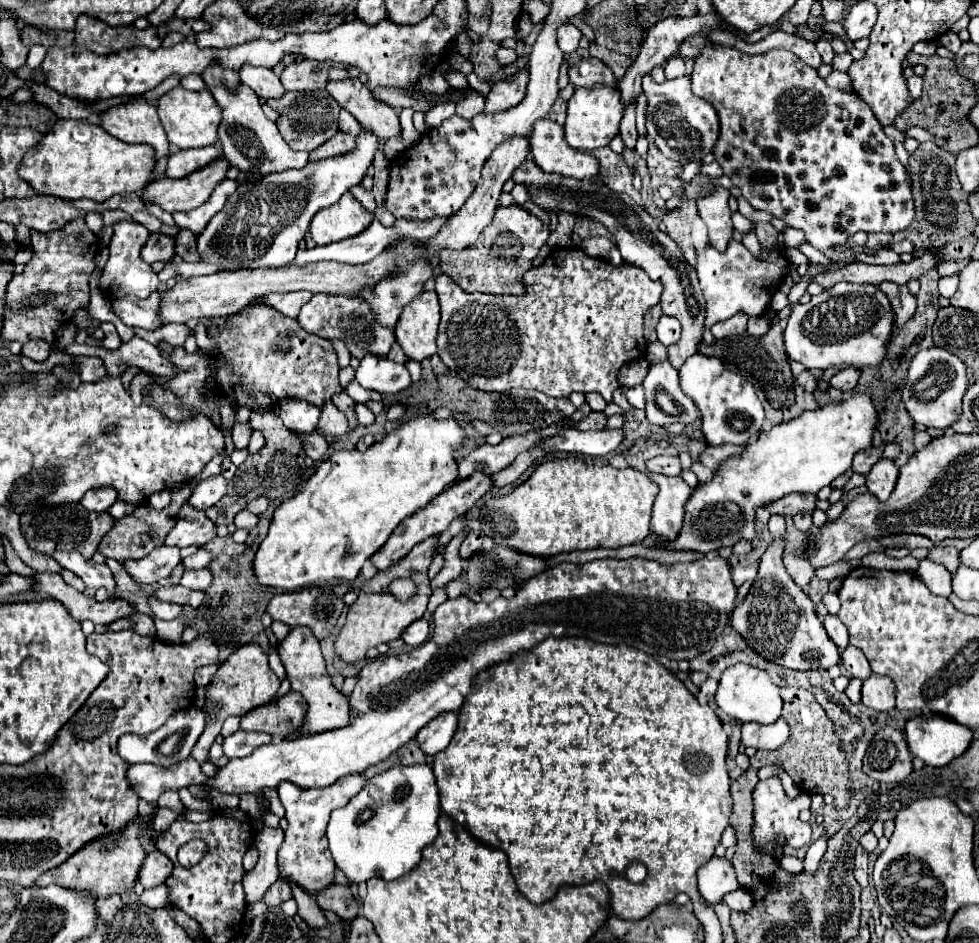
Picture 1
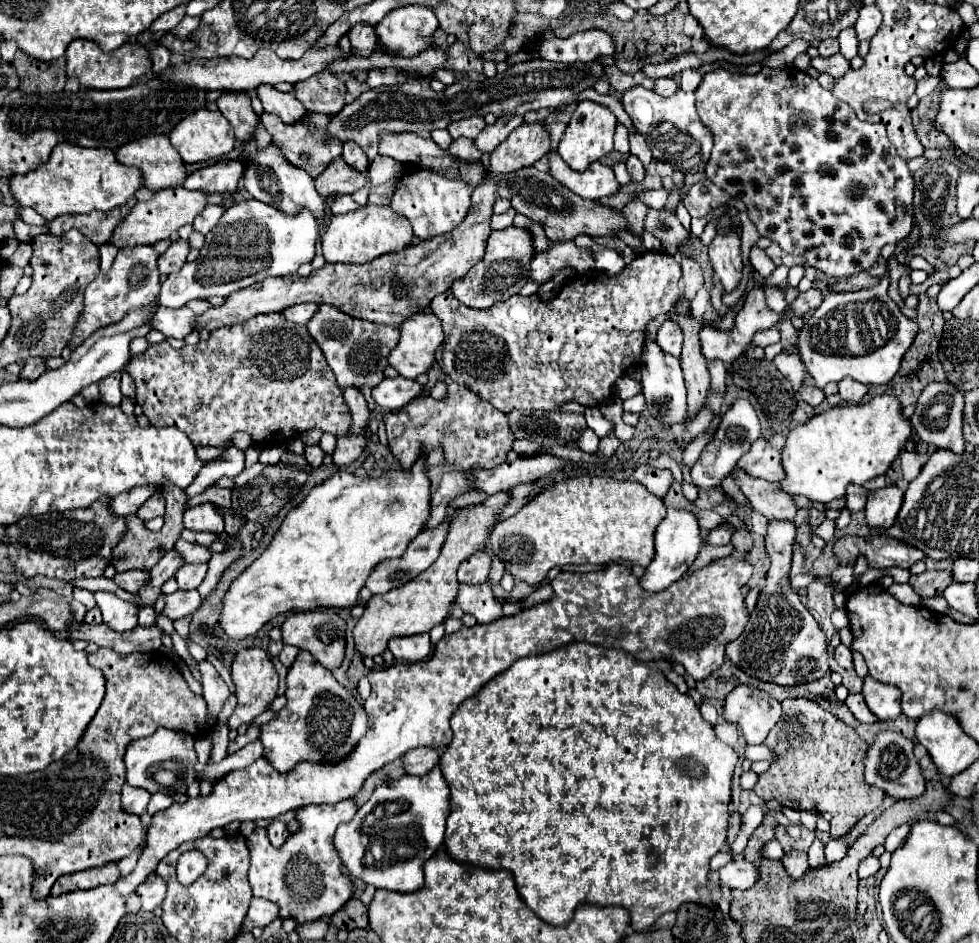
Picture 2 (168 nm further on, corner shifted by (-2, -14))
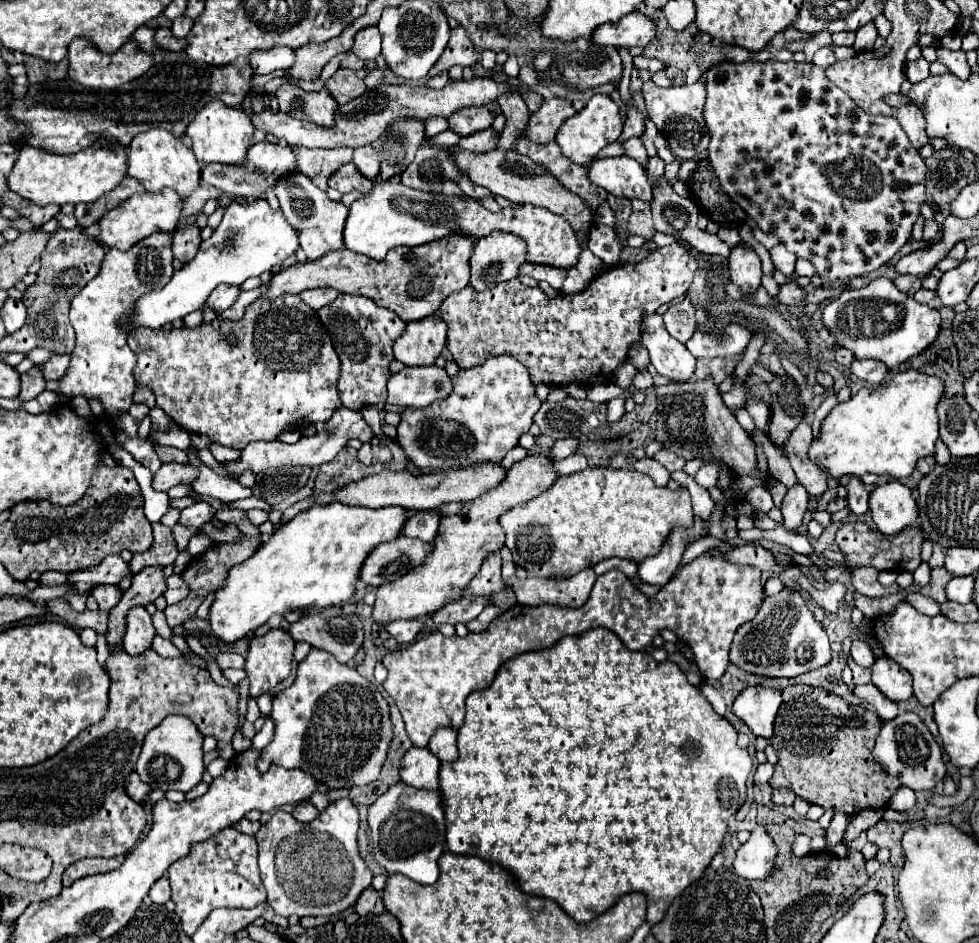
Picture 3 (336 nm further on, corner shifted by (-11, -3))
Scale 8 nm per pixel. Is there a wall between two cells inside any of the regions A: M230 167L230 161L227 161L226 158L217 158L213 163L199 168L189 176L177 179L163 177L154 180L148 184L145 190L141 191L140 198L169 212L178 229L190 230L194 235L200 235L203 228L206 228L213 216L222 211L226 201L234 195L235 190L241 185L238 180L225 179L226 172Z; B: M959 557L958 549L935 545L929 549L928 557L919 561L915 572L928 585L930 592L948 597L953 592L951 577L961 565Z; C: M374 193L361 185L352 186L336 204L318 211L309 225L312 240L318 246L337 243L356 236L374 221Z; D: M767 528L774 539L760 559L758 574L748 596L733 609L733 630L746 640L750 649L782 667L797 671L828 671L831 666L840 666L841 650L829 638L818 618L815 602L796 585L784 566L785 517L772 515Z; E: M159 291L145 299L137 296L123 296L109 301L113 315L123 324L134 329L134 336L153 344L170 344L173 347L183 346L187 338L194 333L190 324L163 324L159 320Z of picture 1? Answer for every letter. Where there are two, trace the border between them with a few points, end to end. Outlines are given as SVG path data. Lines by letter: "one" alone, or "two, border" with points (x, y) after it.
A: two, border (225, 179), (200, 205), (187, 210), (174, 211), (171, 214)
B: two, border (927, 558), (941, 563), (952, 574)
C: two, border (349, 190), (353, 197), (373, 215)
D: one
E: two, border (163, 324), (154, 329), (141, 327), (134, 329)

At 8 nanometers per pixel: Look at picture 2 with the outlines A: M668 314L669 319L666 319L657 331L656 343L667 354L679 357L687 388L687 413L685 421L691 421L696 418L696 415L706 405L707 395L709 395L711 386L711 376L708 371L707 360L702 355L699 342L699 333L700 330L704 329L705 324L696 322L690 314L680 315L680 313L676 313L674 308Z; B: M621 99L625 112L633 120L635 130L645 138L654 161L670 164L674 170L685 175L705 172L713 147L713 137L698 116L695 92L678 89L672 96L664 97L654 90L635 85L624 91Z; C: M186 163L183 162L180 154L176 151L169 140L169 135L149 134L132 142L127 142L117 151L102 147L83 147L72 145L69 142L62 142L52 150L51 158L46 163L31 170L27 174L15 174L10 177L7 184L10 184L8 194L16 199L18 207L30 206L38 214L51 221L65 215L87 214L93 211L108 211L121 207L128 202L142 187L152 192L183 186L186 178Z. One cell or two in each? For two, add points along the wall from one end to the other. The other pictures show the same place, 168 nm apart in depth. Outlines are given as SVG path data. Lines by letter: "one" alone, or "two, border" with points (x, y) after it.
A: two, border (669, 319), (673, 319), (681, 327), (682, 346), (679, 357)
B: one
C: two, border (115, 151), (114, 155), (120, 161), (134, 166), (140, 172), (141, 184), (143, 186)

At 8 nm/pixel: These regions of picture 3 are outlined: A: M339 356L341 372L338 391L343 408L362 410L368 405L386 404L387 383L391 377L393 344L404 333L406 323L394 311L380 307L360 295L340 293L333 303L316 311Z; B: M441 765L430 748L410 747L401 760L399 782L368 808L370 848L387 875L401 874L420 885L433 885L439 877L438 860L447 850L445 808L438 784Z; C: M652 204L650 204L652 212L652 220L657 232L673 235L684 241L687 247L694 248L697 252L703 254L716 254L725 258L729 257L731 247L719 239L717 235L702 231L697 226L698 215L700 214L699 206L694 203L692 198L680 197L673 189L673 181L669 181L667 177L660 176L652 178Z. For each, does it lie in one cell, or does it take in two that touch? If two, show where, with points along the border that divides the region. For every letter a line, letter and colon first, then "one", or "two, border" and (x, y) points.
A: one
B: two, border (400, 780), (416, 787), (438, 788)
C: one

